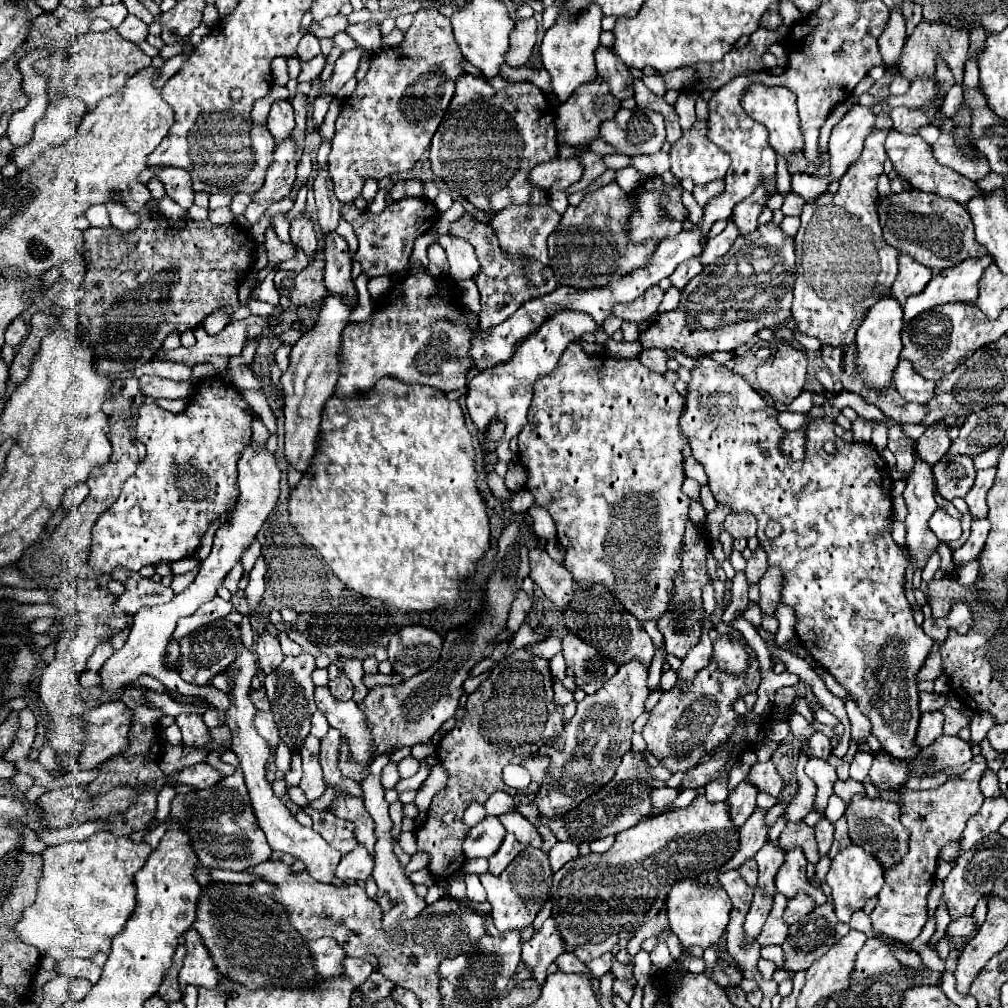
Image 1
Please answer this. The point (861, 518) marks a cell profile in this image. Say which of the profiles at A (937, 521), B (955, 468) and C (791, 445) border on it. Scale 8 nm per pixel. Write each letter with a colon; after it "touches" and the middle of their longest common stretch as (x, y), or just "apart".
A: apart
B: apart
C: touches (789, 455)

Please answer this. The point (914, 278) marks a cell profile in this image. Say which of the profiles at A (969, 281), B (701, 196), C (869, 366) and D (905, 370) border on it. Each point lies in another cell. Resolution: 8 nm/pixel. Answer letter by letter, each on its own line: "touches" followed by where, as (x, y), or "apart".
A: touches (918, 292)
B: apart
C: touches (896, 299)
D: apart

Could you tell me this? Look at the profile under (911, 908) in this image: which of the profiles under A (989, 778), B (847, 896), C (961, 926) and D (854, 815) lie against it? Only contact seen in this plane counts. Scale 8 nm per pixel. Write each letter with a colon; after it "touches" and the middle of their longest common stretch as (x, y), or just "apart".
A: touches (979, 783)
B: touches (882, 884)
C: apart
D: touches (907, 837)

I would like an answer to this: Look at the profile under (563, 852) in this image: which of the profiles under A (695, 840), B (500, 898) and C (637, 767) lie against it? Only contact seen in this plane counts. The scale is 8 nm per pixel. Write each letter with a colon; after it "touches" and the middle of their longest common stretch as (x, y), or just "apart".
A: touches (566, 862)
B: touches (549, 863)
C: touches (569, 839)

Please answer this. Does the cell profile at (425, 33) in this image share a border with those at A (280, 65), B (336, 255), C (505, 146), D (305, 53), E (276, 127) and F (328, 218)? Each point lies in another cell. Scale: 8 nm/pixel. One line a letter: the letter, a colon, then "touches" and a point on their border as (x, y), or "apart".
A: apart
B: apart
C: touches (444, 112)
D: apart
E: apart
F: touches (333, 186)

